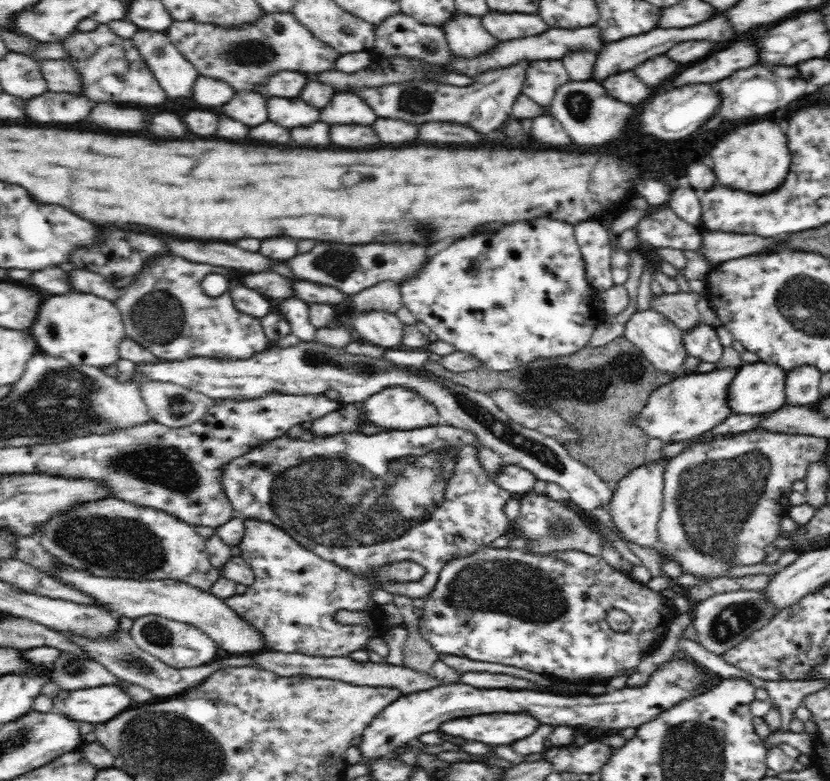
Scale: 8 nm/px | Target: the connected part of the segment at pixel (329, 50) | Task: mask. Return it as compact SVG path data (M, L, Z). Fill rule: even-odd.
M263 11L254 22L218 26L195 20L172 20L163 33L194 65L199 75L224 80L234 92L254 92L280 71L326 72L334 70L337 50L316 38L291 12Z

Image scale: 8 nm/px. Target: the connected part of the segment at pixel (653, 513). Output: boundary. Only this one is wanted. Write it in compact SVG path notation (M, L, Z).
M663 454L662 458L658 458L658 460L644 461L631 470L630 474L621 478L619 486L613 491L609 510L614 524L620 528L626 538L632 542L638 542L638 544L656 547L657 550L660 545L657 524L662 510L665 470L671 460L672 458Z

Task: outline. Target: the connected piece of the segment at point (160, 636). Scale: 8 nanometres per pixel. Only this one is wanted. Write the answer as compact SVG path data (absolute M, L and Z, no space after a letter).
M148 614L134 618L128 630L135 643L146 652L153 654L164 664L176 668L194 668L217 660L219 646L197 626Z

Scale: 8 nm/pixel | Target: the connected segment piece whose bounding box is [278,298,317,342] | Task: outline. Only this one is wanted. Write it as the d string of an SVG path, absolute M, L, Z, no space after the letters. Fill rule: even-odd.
M284 298L278 302L278 312L284 314L292 327L292 334L298 336L303 341L314 341L316 328L312 326L309 320L309 306L306 306L298 298Z

